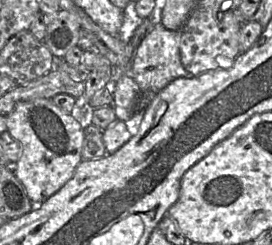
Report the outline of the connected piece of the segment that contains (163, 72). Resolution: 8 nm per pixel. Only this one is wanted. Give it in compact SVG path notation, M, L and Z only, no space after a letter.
M162 23L156 24L143 39L130 68L130 76L139 85L141 92L157 93L177 78L193 77L181 63L179 41L180 30L168 30Z

